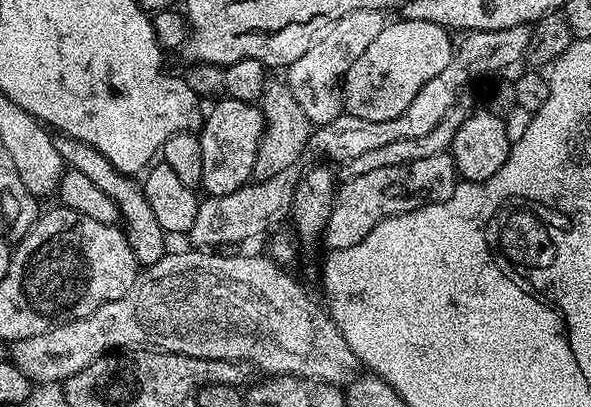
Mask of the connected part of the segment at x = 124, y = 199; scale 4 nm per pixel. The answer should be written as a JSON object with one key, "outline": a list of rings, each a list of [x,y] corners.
{"outline":[[[60,136],[55,139],[55,143],[58,152],[71,169],[84,173],[96,187],[106,192],[106,196],[110,196],[110,200],[114,200],[123,222],[122,229],[128,235],[128,243],[137,263],[147,268],[153,266],[158,260],[162,260],[166,253],[166,247],[164,247],[166,235],[162,224],[158,224],[154,211],[150,209],[150,204],[146,201],[143,185],[135,177],[121,174],[120,170],[102,152],[98,152],[76,138]]]}

